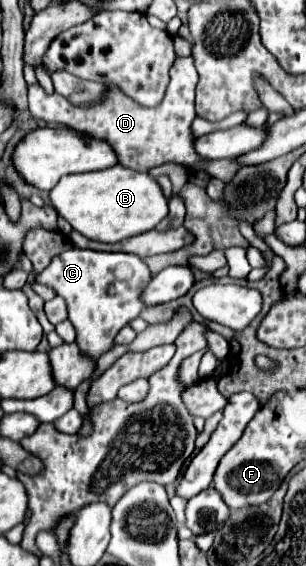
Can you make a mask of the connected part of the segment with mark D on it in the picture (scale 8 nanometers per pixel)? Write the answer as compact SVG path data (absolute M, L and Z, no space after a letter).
M190 55L190 57L178 57L176 63L172 65L170 85L158 107L138 105L116 85L106 85L102 99L90 101L86 105L72 105L66 97L58 93L46 95L40 85L30 85L28 109L34 119L66 125L80 133L106 139L118 153L120 165L128 169L148 171L150 167L162 163L178 163L184 167L192 167L196 163L204 163L204 159L194 149L194 139L196 139L192 133L192 121L196 119L194 89L196 89L196 67L194 67L194 57Z

